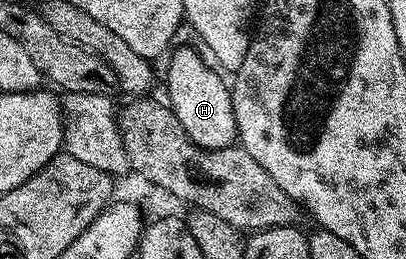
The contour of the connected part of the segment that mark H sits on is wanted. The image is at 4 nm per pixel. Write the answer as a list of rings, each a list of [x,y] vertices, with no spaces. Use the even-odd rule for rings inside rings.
[[[187,46],[175,50],[170,53],[172,56],[165,72],[166,99],[170,110],[198,149],[218,150],[234,145],[238,139],[237,121],[232,91],[226,79],[224,82],[223,76],[207,60],[206,63],[197,51]]]

